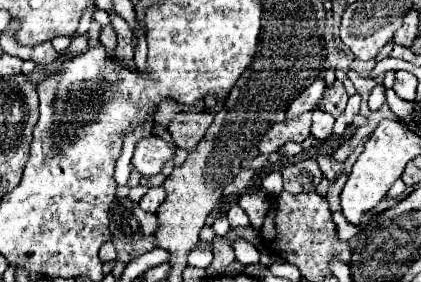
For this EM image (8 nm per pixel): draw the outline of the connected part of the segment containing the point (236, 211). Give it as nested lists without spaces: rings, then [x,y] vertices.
[[[234,204],[230,210],[228,210],[228,222],[232,228],[244,228],[244,226],[250,226],[250,220],[248,220],[248,214],[238,206]]]

